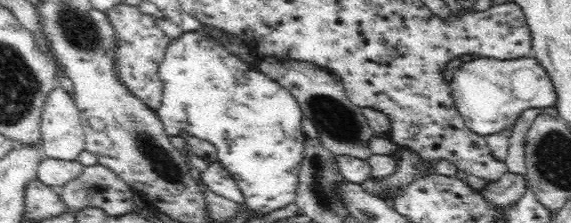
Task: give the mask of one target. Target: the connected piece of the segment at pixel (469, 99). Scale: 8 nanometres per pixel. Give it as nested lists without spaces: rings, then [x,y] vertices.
[[[533,58],[475,59],[455,71],[451,79],[451,100],[465,125],[487,137],[511,127],[525,109],[555,107],[555,90],[549,76]]]

